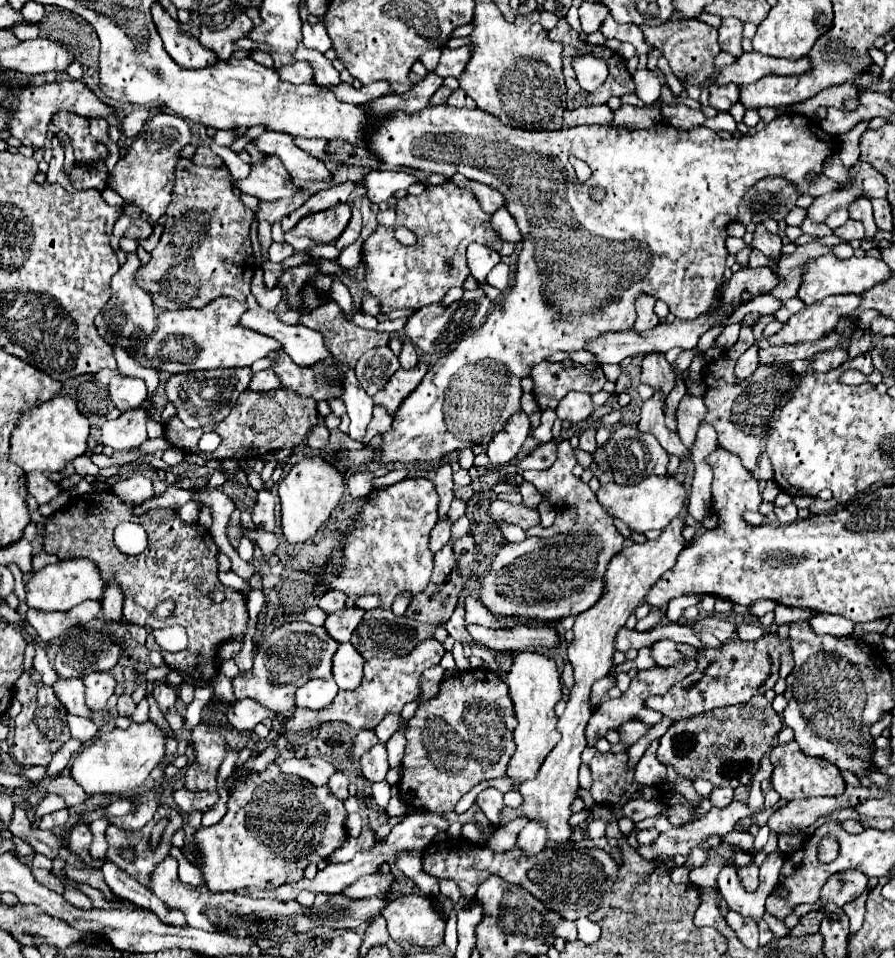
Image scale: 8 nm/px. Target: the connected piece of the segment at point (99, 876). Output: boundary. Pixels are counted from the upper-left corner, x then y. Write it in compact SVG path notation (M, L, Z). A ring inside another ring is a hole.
M65 865L65 874L75 880L77 883L84 882L92 886L93 888L100 889L106 899L110 901L111 908L120 909L121 906L117 903L116 897L113 895L112 891L109 890L107 884L105 884L103 879L103 874L97 869L79 869L75 866Z

